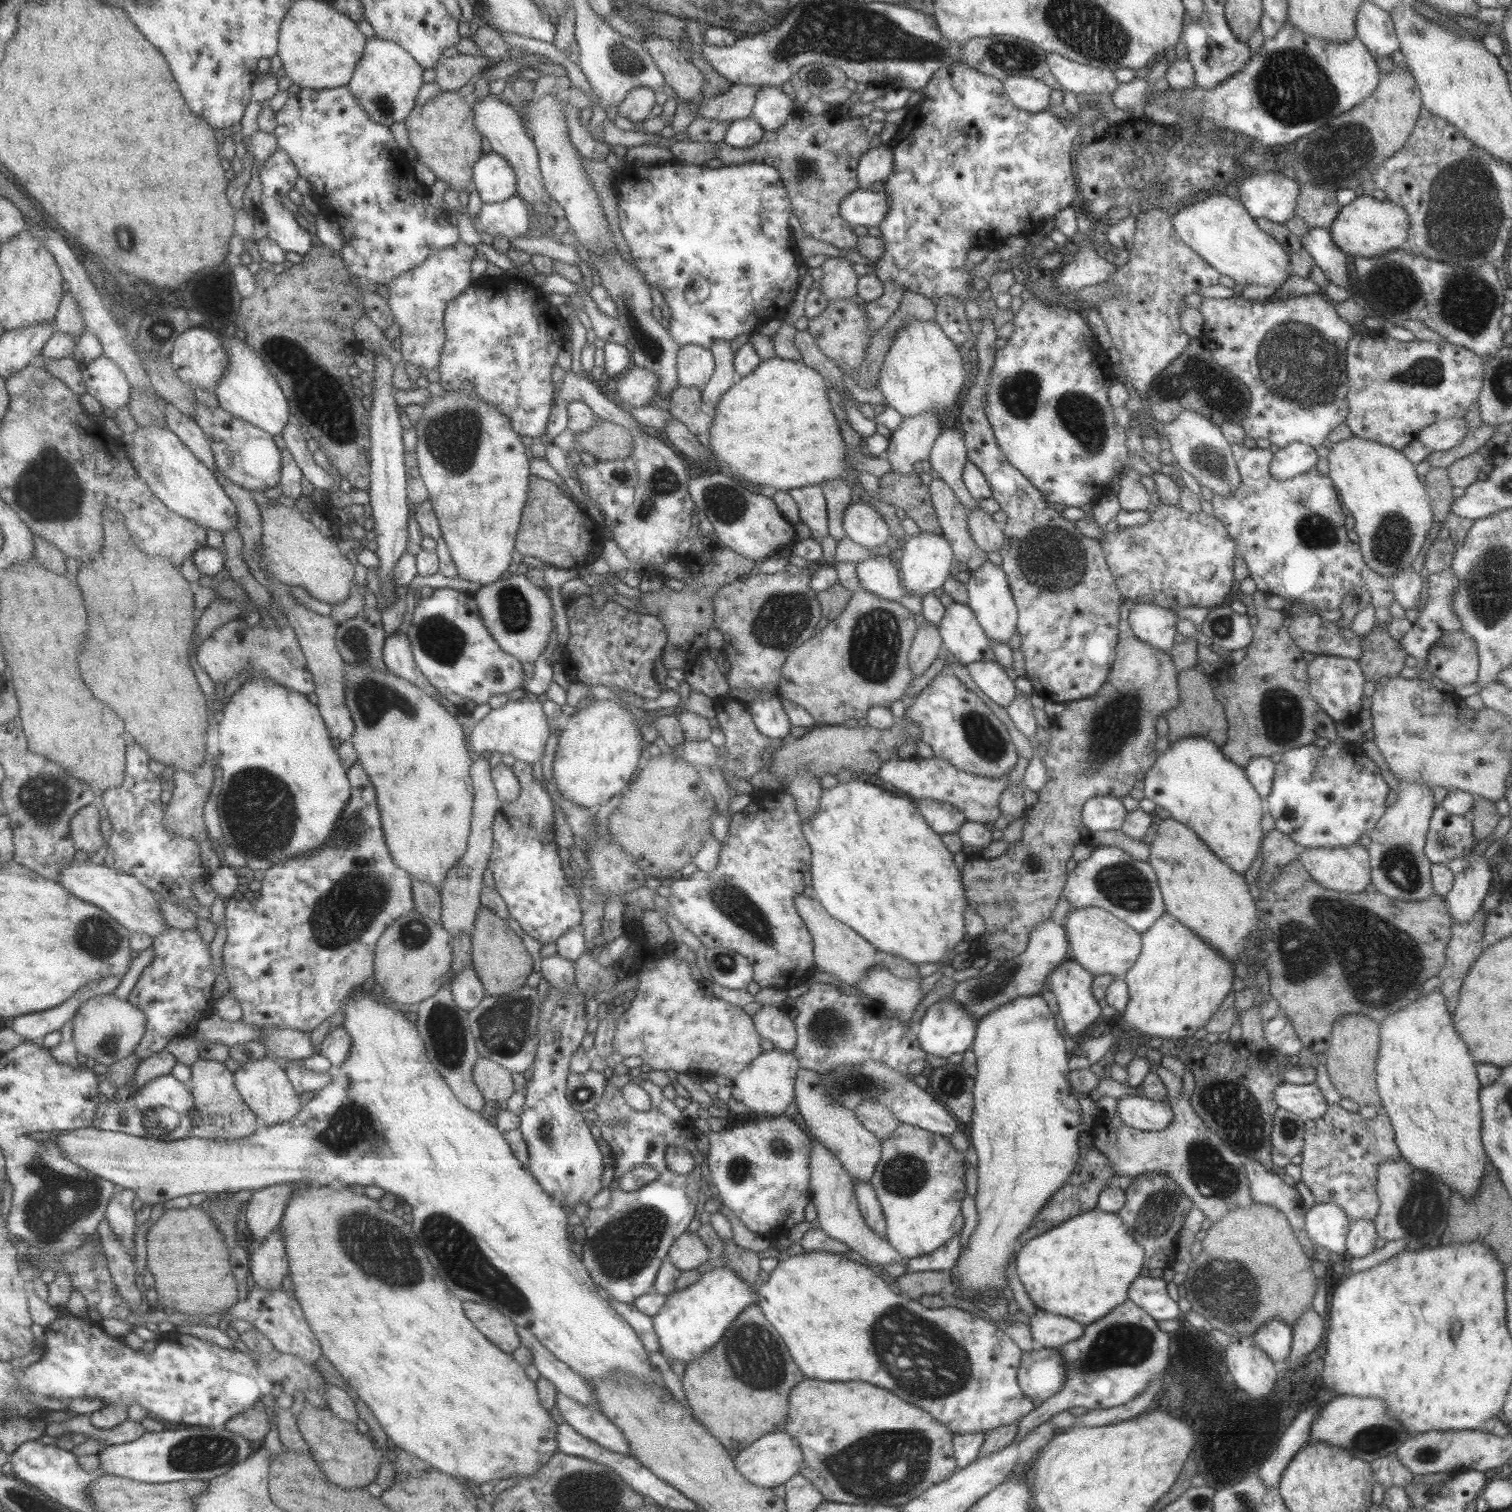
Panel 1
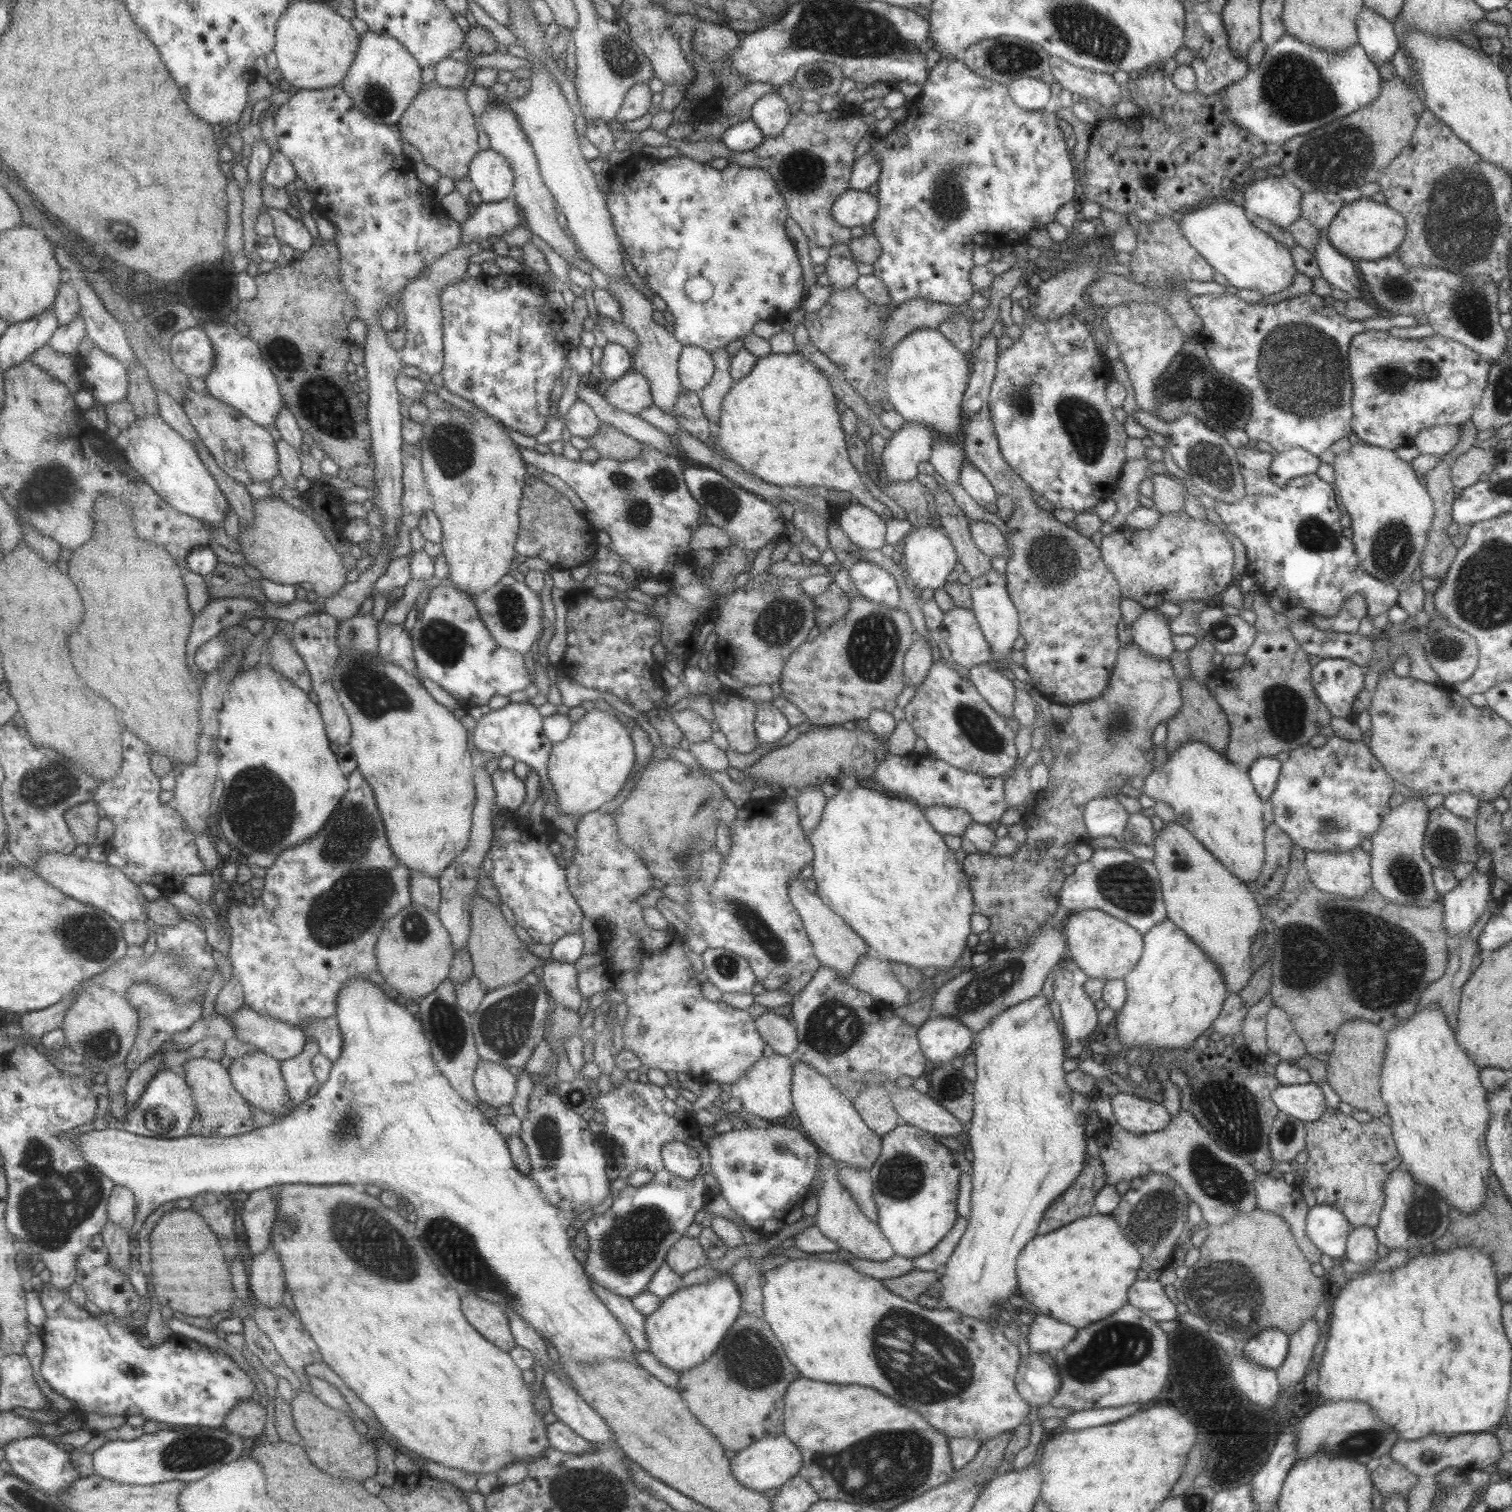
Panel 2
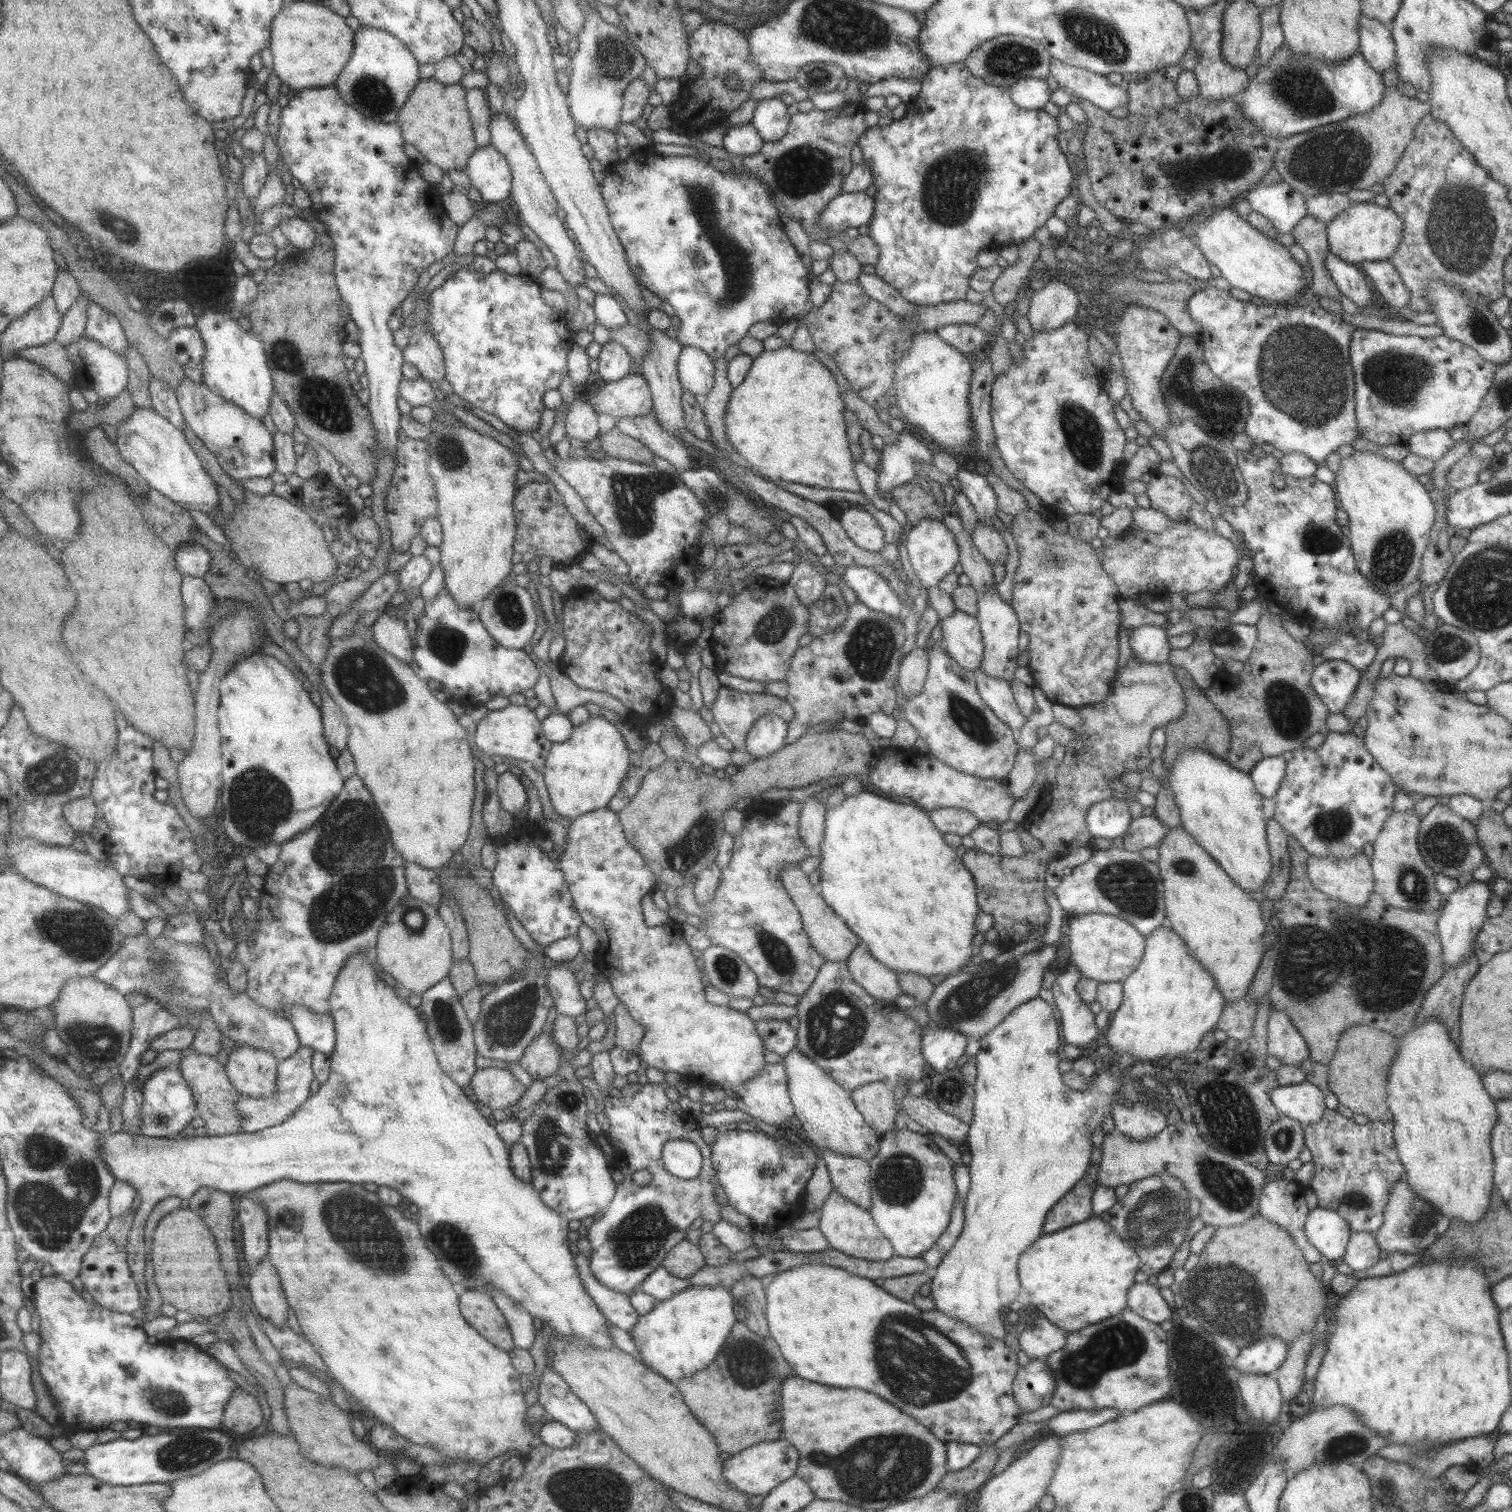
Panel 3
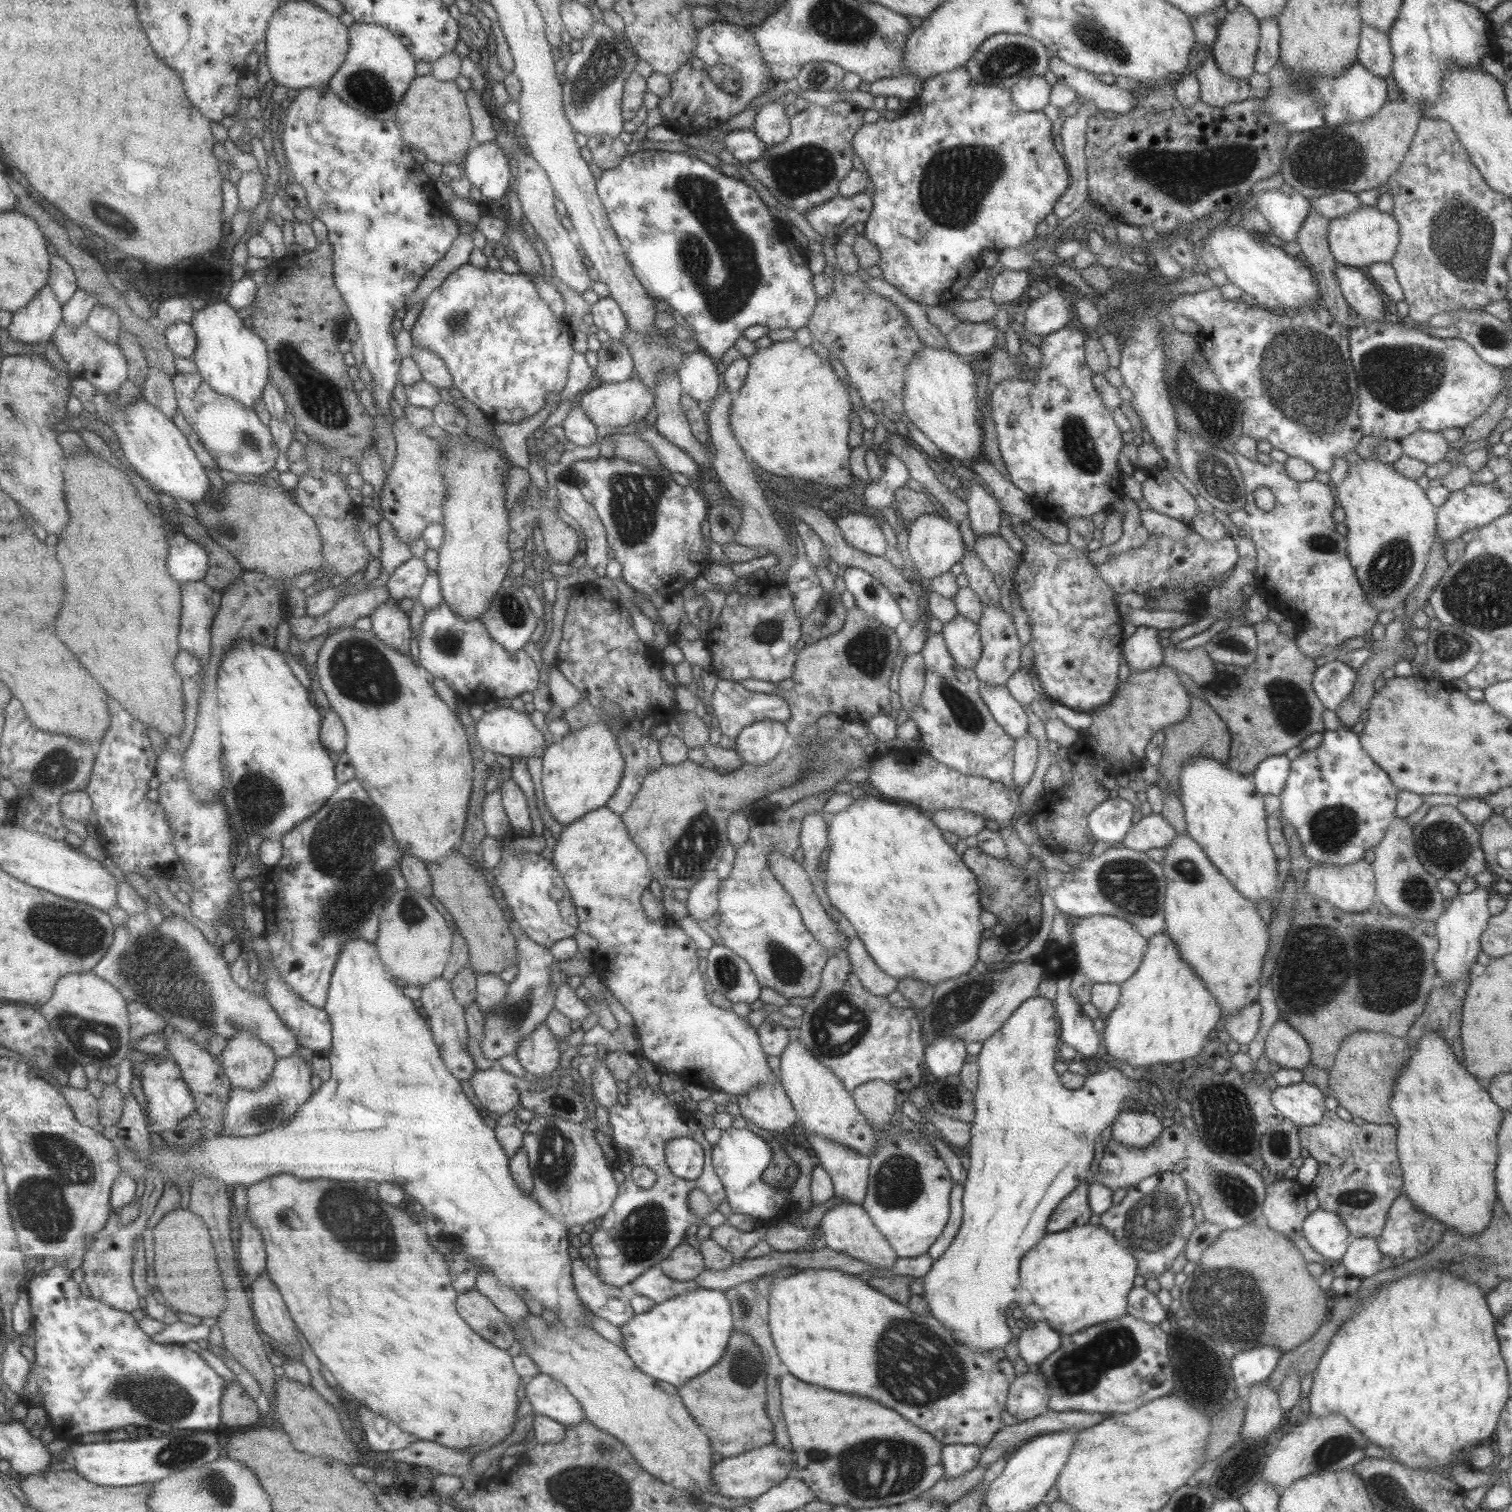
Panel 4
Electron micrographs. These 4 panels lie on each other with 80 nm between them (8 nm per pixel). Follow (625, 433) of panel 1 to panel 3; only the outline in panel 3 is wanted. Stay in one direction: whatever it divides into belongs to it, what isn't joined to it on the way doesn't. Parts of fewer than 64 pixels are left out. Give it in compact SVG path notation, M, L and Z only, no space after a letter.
M615 427L602 433L600 443L600 450L603 450L607 457L643 464L650 464L653 459L652 453L641 441L623 434Z

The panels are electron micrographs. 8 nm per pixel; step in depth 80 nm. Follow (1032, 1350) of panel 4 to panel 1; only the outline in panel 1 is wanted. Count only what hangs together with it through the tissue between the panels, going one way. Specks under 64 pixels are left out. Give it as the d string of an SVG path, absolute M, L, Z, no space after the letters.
M1040 1309L1025 1321L1038 1348L1058 1349L1061 1345L1079 1338L1084 1329L1081 1324L1070 1318Z

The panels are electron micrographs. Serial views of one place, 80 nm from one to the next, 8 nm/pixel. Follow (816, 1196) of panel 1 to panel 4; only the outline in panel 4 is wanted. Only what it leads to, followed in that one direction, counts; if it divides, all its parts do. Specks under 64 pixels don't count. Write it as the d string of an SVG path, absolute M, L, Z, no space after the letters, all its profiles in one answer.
M847 1202L834 1206L823 1215L819 1226L822 1230L824 1246L831 1250L841 1252L861 1262L869 1262L873 1267L891 1267L897 1260L890 1243L875 1228L869 1216L863 1211L860 1205Z

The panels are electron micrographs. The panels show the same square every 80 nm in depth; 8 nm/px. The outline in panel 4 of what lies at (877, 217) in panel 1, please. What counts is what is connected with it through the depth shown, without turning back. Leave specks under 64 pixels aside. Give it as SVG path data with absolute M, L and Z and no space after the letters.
M864 193L850 198L836 195L813 210L807 210L803 218L821 237L837 239L853 224L865 223L871 210L872 198Z

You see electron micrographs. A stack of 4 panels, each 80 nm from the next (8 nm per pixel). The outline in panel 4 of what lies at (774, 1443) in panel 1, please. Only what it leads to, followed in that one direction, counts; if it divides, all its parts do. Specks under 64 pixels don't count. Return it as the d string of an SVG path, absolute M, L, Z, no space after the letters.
M772 1443L748 1450L737 1456L723 1457L720 1462L713 1464L708 1473L710 1482L719 1495L725 1498L752 1499L769 1490L769 1487L779 1484L785 1477L790 1476L793 1461L793 1450L783 1450Z

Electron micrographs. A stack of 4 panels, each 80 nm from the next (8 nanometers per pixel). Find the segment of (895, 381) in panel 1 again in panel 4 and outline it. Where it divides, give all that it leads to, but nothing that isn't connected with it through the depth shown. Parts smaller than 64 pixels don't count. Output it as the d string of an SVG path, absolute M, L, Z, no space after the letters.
M926 346L922 354L906 366L902 401L904 415L911 424L956 465L982 453L983 430L976 403L976 376L966 357Z

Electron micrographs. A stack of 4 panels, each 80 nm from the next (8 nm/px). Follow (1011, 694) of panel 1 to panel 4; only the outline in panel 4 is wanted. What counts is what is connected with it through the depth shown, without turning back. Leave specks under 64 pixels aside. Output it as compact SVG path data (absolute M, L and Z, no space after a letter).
M979 684L978 692L993 721L1003 728L1005 734L1017 740L1027 733L1027 716L1023 707L1011 697L1006 686L993 687Z

